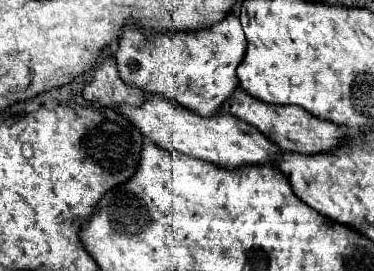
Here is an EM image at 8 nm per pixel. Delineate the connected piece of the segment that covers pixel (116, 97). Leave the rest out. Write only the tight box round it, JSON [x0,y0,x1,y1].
[84,56,144,106]

